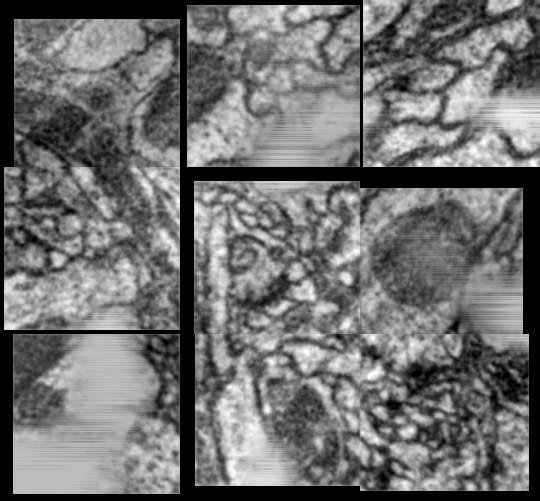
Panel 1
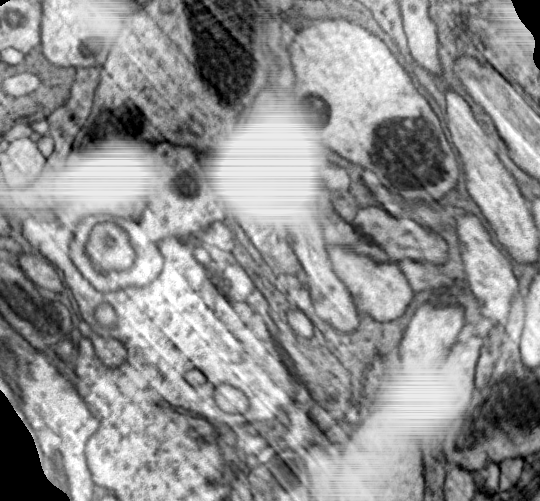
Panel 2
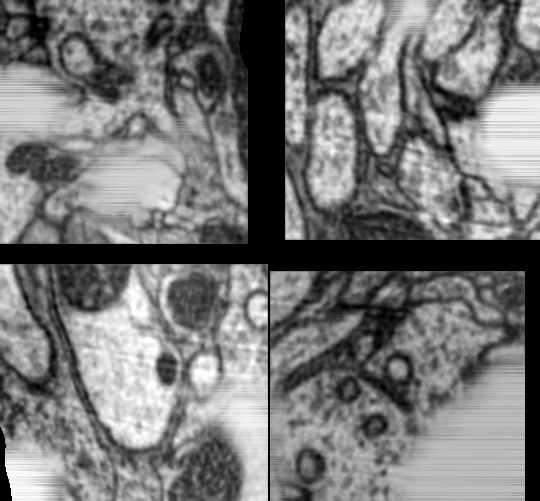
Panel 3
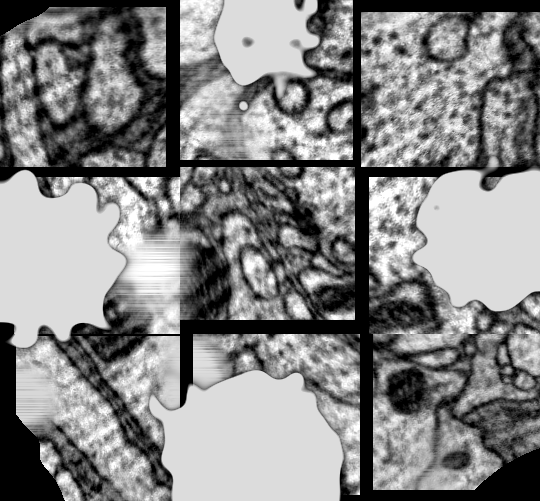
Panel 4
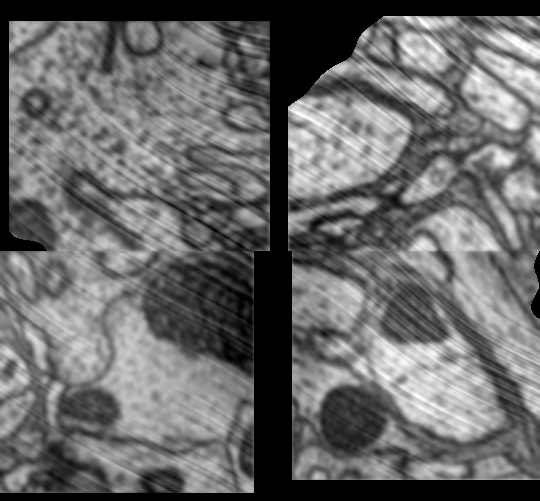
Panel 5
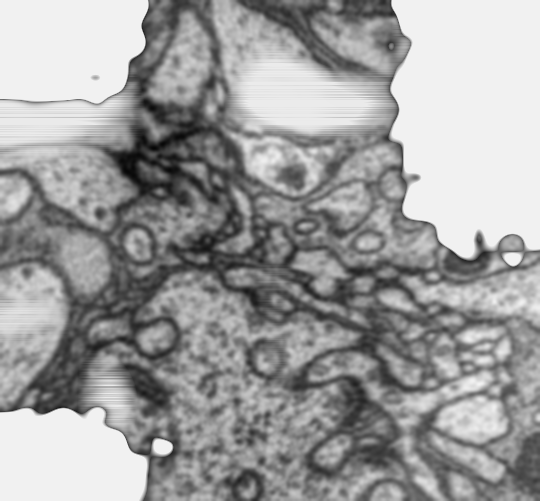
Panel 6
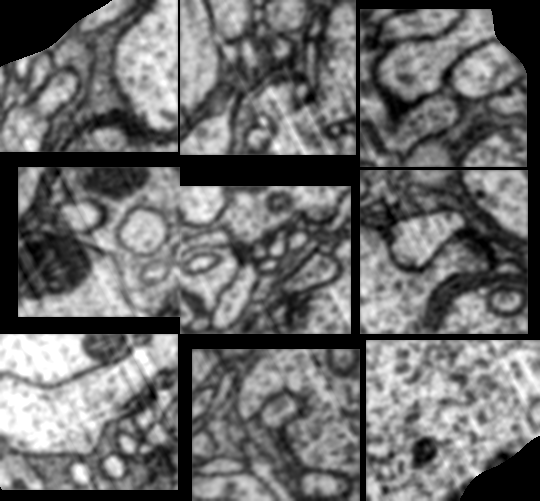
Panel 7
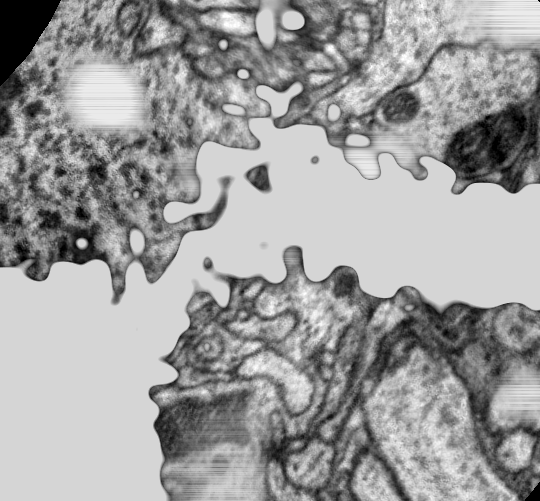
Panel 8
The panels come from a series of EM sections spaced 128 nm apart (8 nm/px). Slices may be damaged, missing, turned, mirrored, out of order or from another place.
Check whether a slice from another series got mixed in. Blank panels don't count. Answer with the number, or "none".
1

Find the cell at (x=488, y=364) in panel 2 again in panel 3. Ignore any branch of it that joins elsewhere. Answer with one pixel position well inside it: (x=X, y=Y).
(x=418, y=100)

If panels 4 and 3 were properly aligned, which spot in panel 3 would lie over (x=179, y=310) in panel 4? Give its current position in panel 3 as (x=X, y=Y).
(x=153, y=273)

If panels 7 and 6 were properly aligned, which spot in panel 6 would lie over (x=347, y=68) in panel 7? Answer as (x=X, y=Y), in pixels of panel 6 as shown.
(x=113, y=148)

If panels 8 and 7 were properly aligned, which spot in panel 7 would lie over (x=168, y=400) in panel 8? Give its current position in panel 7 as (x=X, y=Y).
(x=410, y=154)

